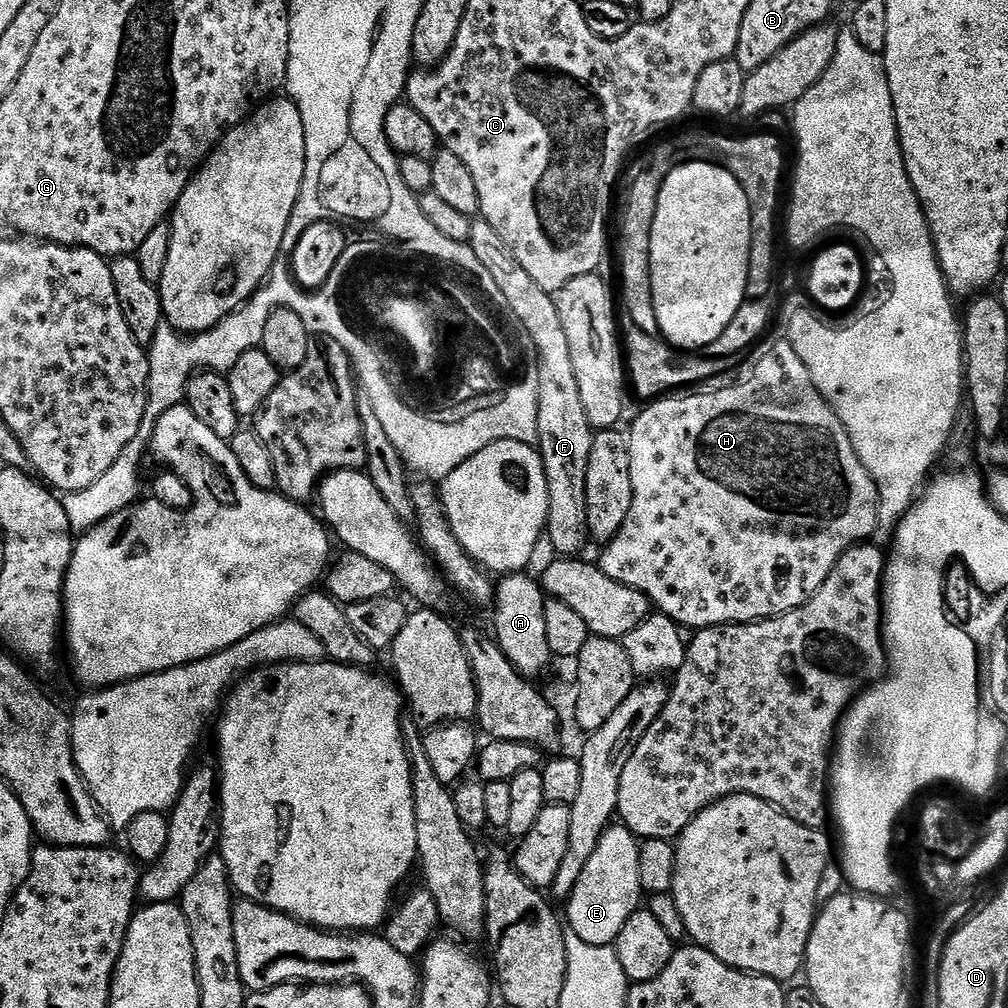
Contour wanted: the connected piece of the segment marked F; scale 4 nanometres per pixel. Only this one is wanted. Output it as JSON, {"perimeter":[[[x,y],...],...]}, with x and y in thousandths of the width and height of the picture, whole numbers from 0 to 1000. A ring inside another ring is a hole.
{"perimeter":[[[472,216],[468,219],[466,236],[470,252],[474,252],[474,260],[486,268],[490,280],[494,280],[494,288],[502,296],[502,303],[507,313],[514,315],[514,319],[526,331],[528,342],[532,345],[532,362],[534,369],[534,435],[532,440],[538,454],[538,462],[542,466],[542,486],[544,487],[544,522],[542,525],[542,540],[552,547],[551,551],[556,554],[574,553],[579,541],[584,539],[585,533],[581,523],[581,462],[585,462],[585,442],[589,426],[581,415],[581,406],[577,403],[577,391],[573,388],[573,375],[569,372],[569,358],[565,355],[565,339],[562,335],[562,326],[558,323],[558,312],[554,312],[552,295],[549,291],[538,288],[526,271],[520,267],[518,260],[498,240],[498,232],[486,224],[479,216]]]}

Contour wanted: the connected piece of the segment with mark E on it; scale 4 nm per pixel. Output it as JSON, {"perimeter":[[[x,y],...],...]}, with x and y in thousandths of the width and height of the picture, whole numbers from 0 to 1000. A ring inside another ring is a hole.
{"perimeter":[[[605,819],[599,824],[593,843],[585,847],[585,855],[581,855],[577,871],[573,871],[562,894],[562,917],[566,928],[577,931],[577,935],[585,935],[585,938],[610,938],[617,919],[621,919],[623,912],[636,900],[637,882],[633,875],[635,838],[636,834],[624,821]]]}

